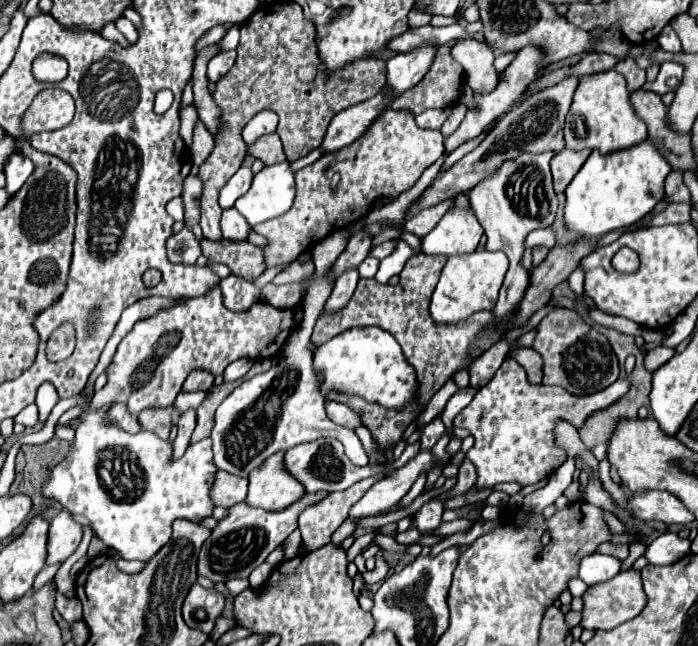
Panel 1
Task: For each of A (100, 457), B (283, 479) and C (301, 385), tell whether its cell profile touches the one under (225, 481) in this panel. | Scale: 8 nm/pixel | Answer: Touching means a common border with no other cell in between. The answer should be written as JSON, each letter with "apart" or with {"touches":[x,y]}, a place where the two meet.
{"A":{"touches":[209,489]},"B":{"touches":[247,490]},"C":{"touches":[232,473]}}

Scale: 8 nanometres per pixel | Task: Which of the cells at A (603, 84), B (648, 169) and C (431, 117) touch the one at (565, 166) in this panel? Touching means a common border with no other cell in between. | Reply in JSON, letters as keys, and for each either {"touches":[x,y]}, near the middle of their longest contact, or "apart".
{"A":{"touches":[577,150]},"B":{"touches":[577,171]},"C":"apart"}

